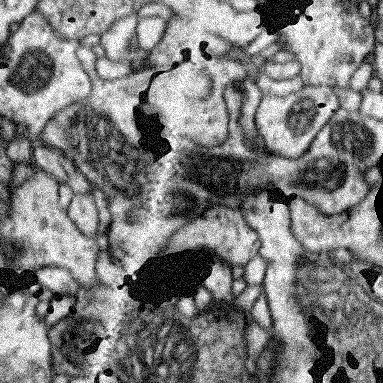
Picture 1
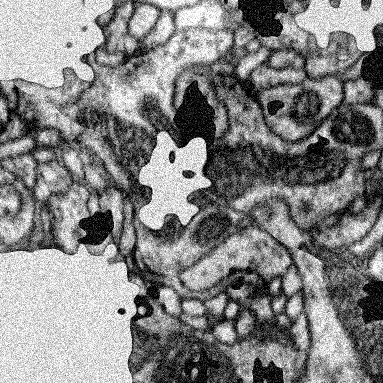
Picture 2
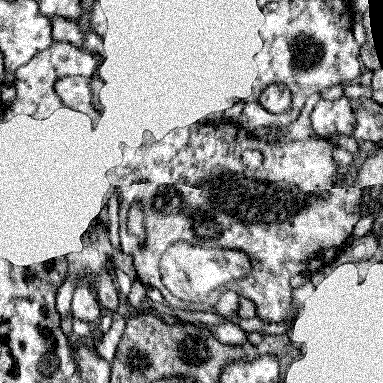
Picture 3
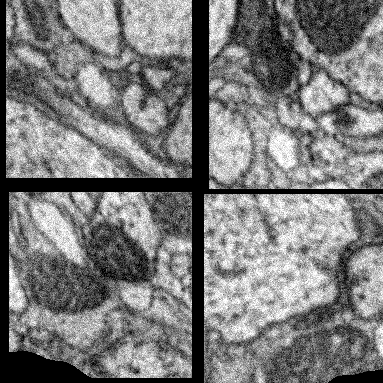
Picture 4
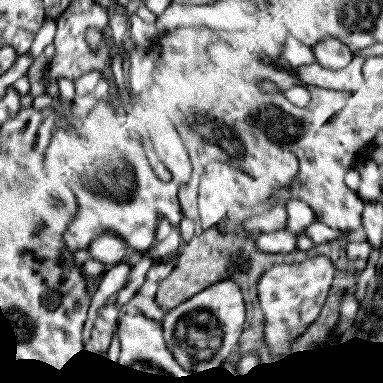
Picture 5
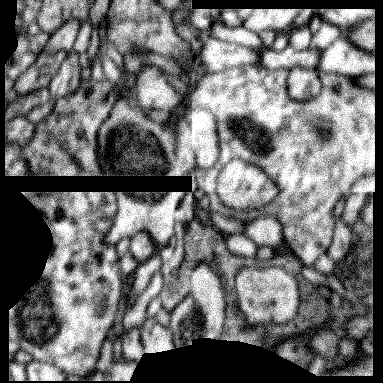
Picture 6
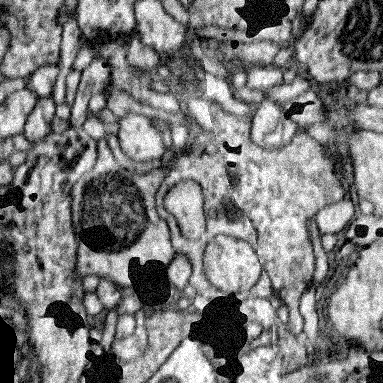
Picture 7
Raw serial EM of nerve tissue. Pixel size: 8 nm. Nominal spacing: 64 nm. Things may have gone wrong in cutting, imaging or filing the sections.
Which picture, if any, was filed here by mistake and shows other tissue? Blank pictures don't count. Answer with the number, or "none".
4

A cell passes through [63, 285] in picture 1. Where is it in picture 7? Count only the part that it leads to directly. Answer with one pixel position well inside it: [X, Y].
[110, 295]

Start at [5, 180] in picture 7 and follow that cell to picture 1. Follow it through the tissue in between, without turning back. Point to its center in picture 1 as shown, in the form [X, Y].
[33, 231]

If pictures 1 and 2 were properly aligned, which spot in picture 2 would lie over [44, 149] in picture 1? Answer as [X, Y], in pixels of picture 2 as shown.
[69, 156]

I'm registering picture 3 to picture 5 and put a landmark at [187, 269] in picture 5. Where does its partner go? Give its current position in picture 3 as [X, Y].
[134, 353]

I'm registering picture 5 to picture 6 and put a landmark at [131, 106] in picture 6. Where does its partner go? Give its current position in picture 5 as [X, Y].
[77, 125]

